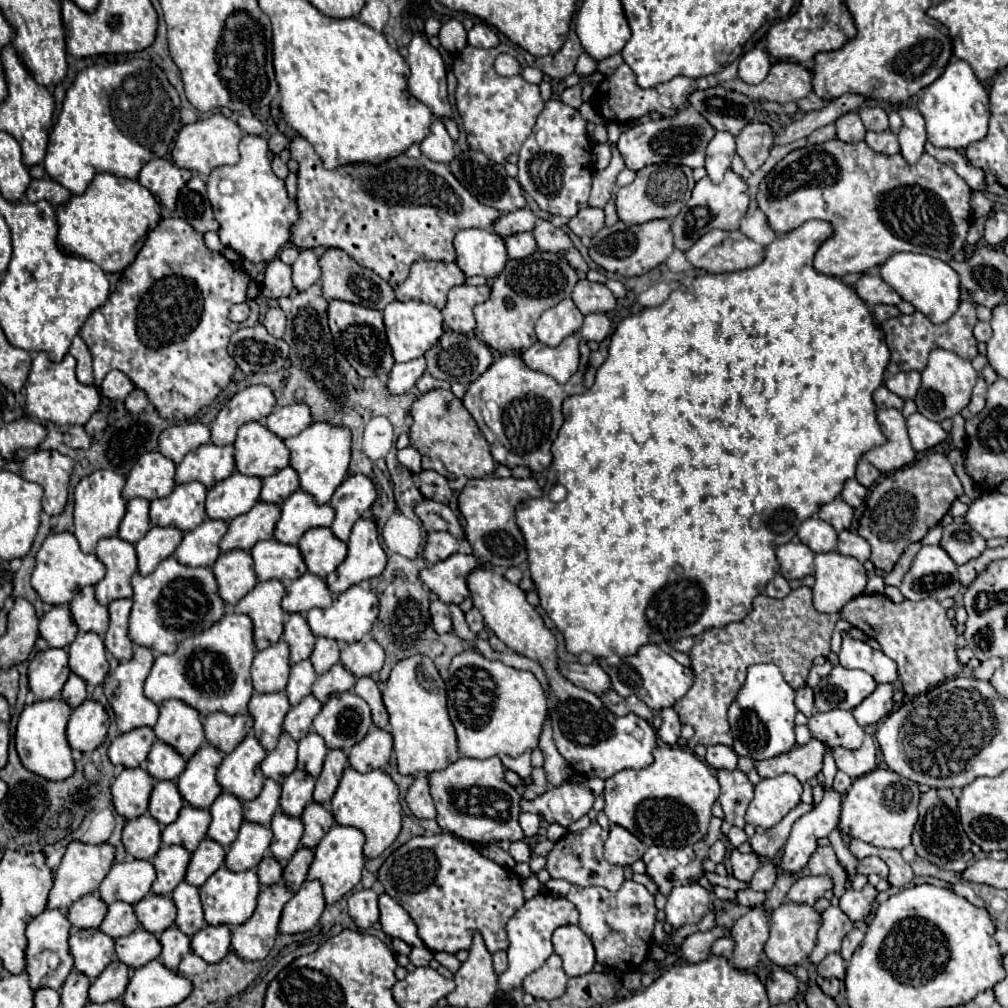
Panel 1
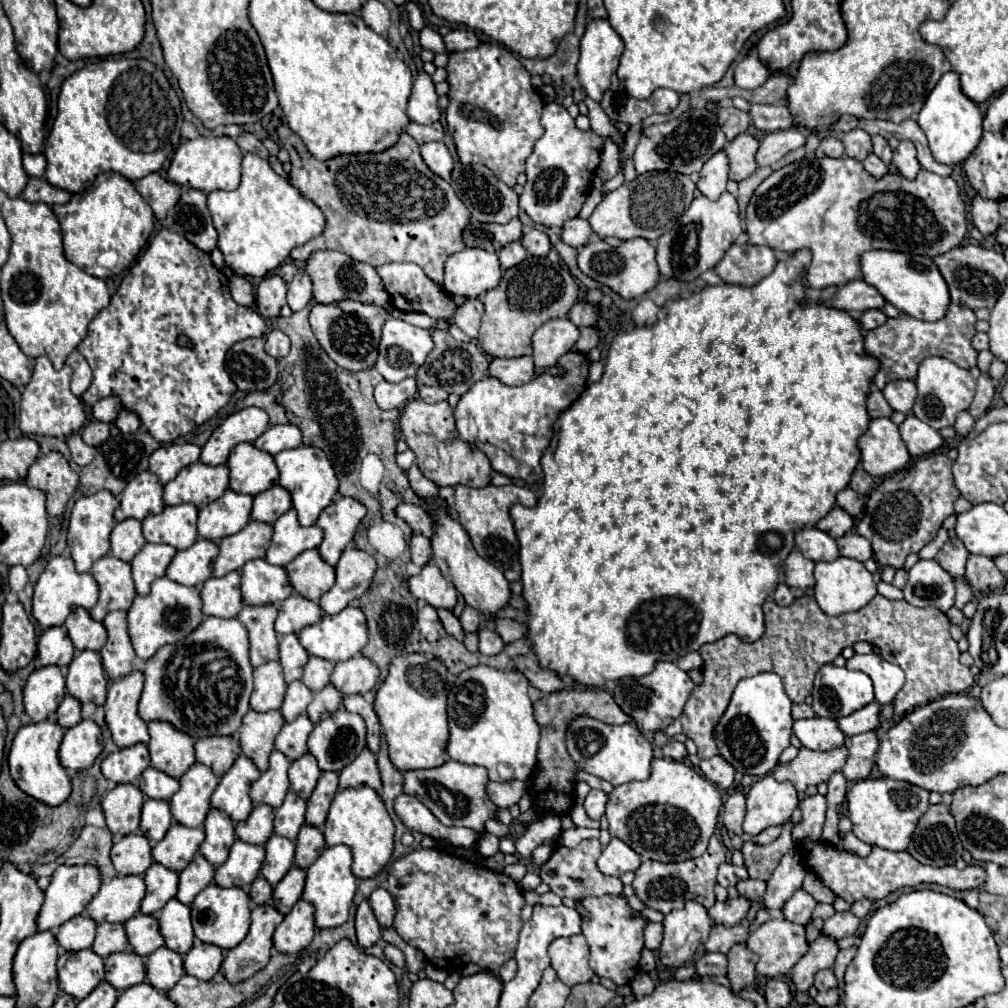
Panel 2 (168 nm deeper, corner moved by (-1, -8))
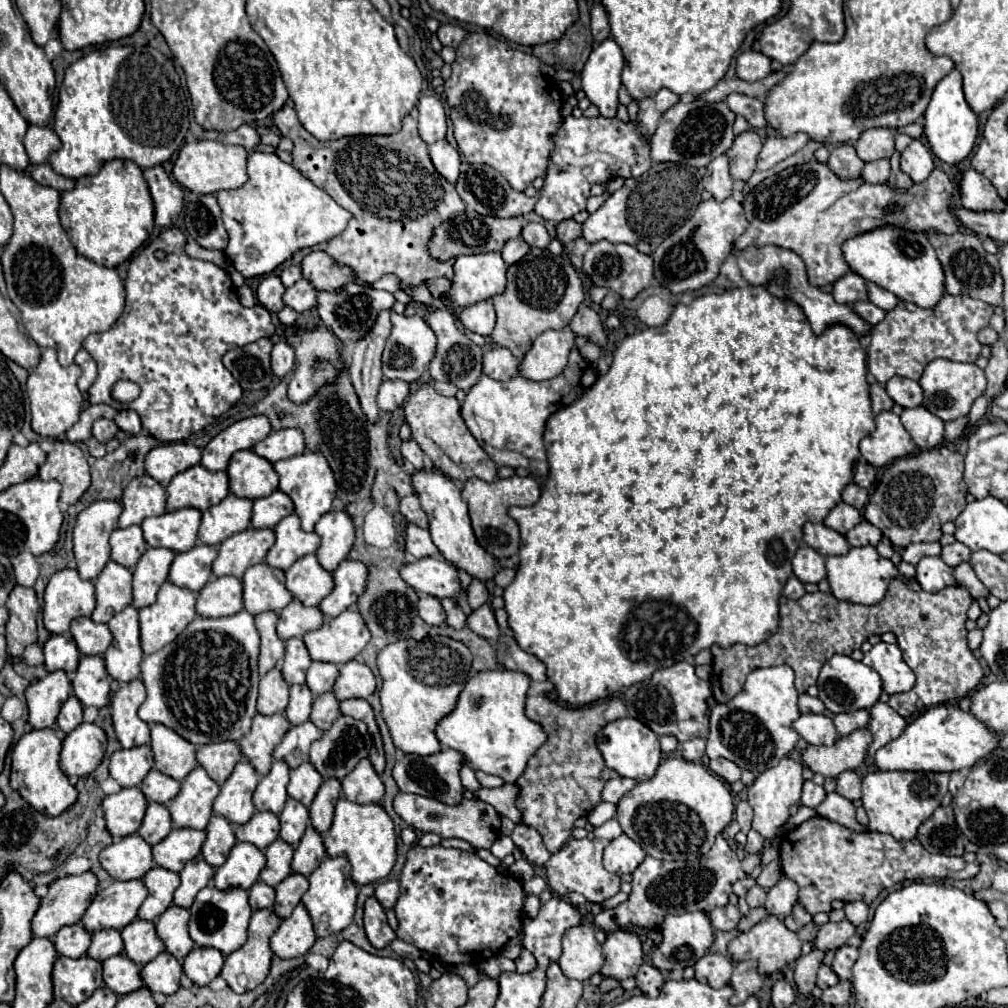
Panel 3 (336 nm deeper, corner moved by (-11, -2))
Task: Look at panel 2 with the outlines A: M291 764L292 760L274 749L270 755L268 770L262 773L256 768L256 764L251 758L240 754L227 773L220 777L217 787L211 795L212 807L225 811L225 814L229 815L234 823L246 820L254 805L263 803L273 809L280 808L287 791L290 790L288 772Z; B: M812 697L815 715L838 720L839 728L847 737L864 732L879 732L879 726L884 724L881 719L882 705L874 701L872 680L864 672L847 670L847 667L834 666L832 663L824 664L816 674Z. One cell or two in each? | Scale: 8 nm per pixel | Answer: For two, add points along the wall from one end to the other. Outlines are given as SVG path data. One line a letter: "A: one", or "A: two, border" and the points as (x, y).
A: two, border (261, 772), (250, 786), (249, 794), (253, 805)
B: two, border (873, 701), (855, 711), (838, 720)

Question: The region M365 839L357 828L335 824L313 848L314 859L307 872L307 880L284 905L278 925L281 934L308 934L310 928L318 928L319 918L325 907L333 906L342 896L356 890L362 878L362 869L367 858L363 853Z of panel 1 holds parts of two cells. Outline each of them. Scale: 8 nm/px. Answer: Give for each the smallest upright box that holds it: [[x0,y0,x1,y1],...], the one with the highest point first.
[[307,824,367,907],[278,880,325,934]]

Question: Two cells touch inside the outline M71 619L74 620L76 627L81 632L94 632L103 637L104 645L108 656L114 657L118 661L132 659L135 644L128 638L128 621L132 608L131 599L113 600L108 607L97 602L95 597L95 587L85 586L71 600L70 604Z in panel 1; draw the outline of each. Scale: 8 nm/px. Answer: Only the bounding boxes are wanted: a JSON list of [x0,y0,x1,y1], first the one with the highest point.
[[71,586,109,637],[103,599,135,661]]

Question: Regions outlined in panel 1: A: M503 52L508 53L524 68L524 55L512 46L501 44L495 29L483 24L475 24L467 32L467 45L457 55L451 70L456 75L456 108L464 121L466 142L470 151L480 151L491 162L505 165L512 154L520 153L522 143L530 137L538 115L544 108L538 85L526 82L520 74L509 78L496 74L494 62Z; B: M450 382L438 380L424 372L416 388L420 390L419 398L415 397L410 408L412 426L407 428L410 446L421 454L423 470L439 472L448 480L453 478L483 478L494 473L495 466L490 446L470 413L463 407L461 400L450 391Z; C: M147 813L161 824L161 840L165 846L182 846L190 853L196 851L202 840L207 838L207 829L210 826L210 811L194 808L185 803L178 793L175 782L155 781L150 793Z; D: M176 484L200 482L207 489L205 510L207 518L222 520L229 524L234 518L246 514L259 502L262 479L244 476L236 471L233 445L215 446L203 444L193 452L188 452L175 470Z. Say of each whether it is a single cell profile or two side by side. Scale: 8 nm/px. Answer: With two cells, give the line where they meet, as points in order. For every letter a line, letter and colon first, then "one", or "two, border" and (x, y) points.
A: two, border (500, 44), (497, 43), (487, 48), (467, 45)
B: two, border (449, 389), (435, 388), (422, 394)
C: two, border (185, 803), (175, 819), (163, 827)
D: two, border (235, 471), (221, 479), (207, 490)

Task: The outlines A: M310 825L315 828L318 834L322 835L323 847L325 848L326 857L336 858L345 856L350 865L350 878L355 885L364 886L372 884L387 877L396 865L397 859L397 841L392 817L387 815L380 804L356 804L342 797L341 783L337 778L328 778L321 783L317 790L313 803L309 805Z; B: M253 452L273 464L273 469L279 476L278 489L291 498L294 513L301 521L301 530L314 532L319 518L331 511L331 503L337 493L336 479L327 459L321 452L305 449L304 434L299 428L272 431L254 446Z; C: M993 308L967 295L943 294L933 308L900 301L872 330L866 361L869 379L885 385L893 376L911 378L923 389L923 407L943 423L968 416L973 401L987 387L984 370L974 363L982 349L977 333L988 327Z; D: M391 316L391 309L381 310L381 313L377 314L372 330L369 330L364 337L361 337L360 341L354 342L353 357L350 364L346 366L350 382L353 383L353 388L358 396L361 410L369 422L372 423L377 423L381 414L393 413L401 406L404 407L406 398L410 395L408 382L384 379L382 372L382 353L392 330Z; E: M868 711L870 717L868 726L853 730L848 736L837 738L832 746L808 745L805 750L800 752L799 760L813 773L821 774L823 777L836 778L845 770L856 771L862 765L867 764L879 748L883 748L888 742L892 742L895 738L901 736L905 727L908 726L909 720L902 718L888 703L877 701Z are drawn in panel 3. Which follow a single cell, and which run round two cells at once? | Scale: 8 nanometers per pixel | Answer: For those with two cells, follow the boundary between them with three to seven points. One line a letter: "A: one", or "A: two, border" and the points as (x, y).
A: two, border (342, 797), (334, 805), (332, 822), (327, 831), (322, 835)
B: two, border (305, 451), (280, 459), (273, 464)
C: two, border (973, 363), (936, 357), (922, 370), (918, 381)
D: two, border (384, 379), (379, 385), (376, 395), (377, 407), (381, 413)
E: two, border (868, 724), (872, 734), (872, 742), (867, 748), (867, 756), (869, 758)

